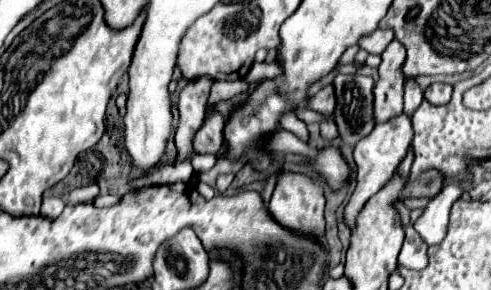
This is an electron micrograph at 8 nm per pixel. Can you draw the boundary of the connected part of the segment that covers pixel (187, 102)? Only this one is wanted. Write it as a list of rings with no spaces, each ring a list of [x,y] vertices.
[[[209,78],[187,82],[179,96],[179,128],[175,134],[177,156],[191,154],[191,140],[205,120],[205,104],[209,98],[211,84],[213,82]]]

